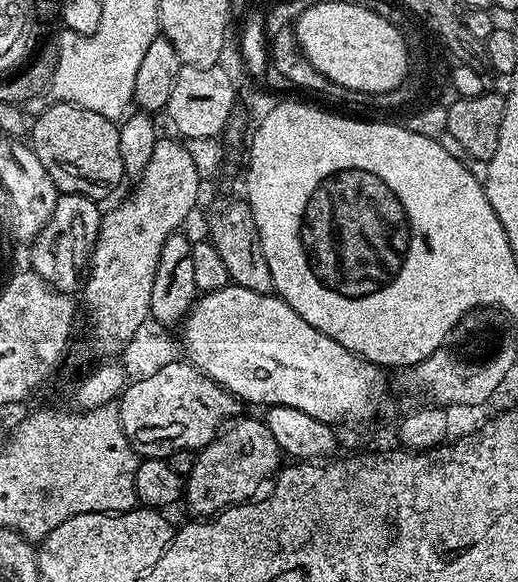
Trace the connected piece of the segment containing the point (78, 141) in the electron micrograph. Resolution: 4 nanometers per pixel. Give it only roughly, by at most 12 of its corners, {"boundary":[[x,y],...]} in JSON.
{"boundary":[[52,101],[29,145],[60,192],[104,200],[125,182],[119,126]]}

